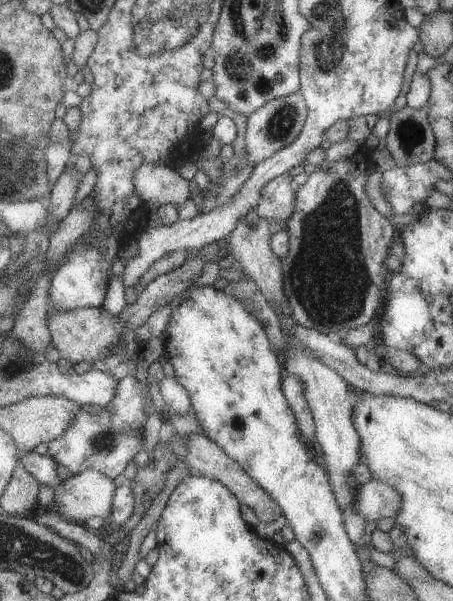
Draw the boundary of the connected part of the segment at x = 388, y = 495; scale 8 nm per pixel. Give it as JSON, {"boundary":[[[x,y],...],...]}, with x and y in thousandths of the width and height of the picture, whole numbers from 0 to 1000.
{"boundary":[[[826,797],[788,807],[784,817],[788,852],[810,867],[830,869],[845,860],[870,860],[887,830],[872,814]]]}

